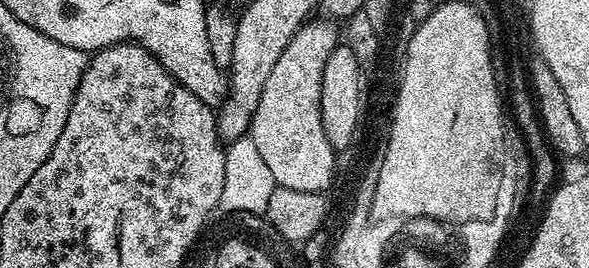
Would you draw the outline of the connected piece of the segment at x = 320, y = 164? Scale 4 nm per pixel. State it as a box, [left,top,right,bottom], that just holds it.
[248,18,340,193]

